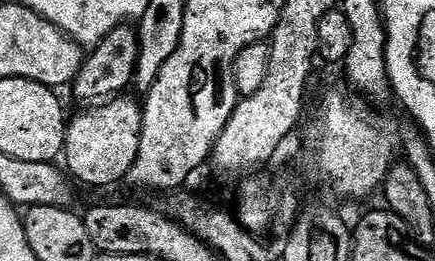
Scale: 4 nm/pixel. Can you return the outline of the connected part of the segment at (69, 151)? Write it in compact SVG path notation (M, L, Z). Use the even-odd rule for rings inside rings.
M118 95L104 103L80 110L77 118L68 122L65 131L65 152L63 154L64 168L74 178L78 177L85 185L113 185L116 181L124 182L129 176L131 167L135 163L135 155L139 155L139 139L141 138L142 106L137 105L129 95Z

